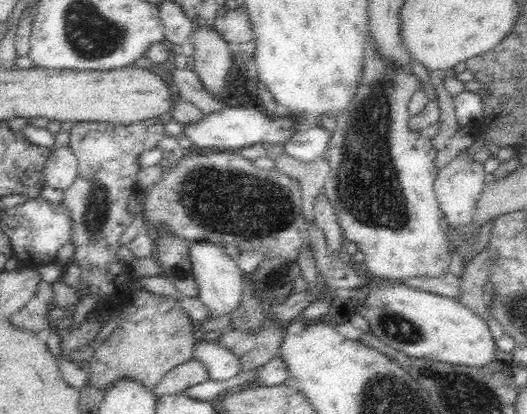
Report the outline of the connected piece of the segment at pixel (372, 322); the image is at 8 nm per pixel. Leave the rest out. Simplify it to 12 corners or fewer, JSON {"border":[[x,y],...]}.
{"border":[[404,284],[364,288],[369,333],[410,357],[484,367],[485,316]]}

